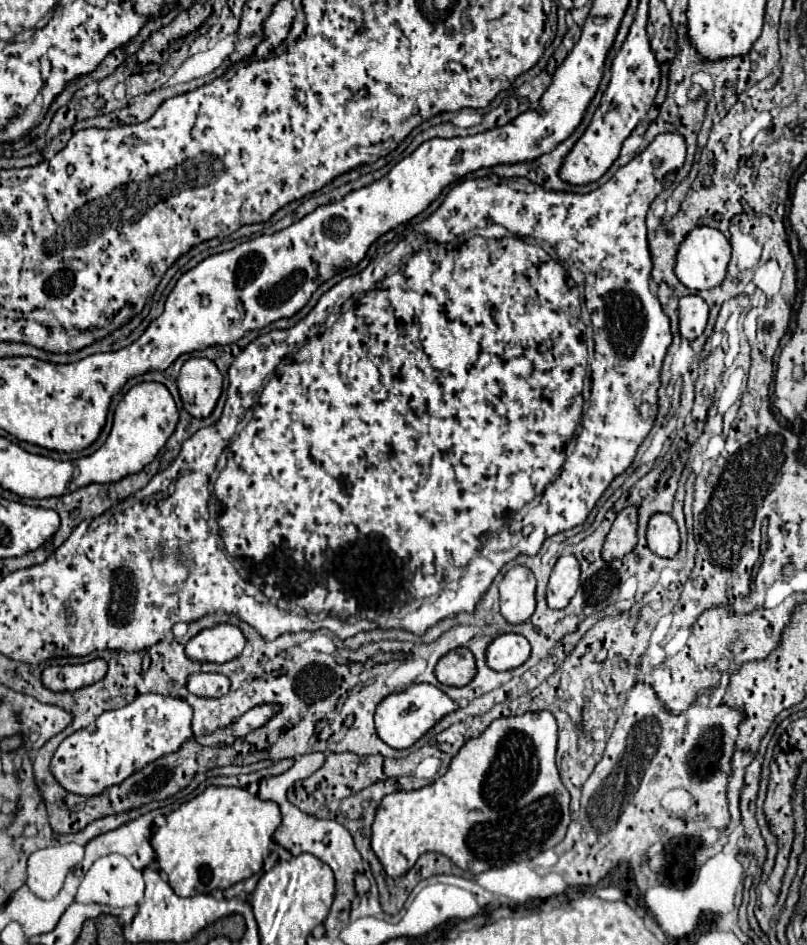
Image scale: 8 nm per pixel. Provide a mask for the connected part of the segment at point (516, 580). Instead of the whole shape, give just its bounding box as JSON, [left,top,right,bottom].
[499,565,535,623]

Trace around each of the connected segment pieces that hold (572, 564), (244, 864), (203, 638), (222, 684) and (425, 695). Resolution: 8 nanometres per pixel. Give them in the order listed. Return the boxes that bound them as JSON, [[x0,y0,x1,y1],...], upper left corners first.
[[547,553,579,609],[151,785,281,897],[185,623,245,663],[187,673,229,697],[375,683,457,749]]

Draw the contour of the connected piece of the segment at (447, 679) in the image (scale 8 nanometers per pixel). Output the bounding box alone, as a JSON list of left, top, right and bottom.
[435,647,475,687]

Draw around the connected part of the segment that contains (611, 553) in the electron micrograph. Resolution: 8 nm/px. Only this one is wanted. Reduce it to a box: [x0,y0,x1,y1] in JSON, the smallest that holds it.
[601,507,637,561]

